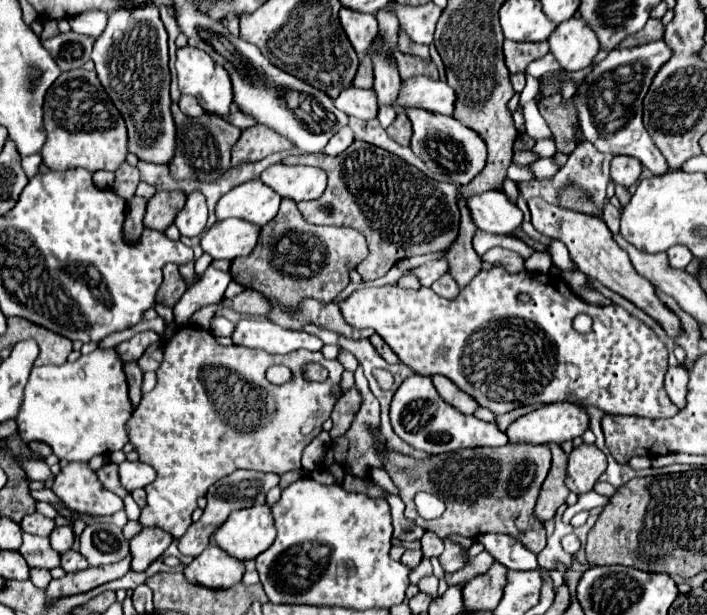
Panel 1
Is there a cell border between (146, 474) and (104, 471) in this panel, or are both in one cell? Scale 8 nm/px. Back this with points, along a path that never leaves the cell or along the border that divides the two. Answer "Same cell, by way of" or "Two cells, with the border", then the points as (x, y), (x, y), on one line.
Two cells, with the border (118, 466), (118, 473), (121, 484), (123, 485), (123, 488), (127, 490), (128, 493)

